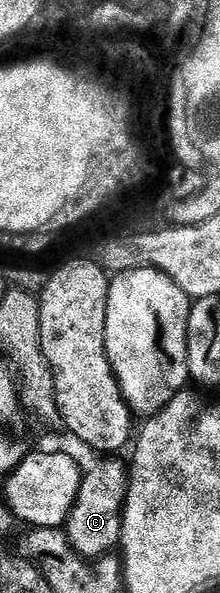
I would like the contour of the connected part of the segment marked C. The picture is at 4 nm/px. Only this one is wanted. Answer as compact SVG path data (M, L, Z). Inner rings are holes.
M100 459L91 469L87 468L82 474L80 491L76 495L76 503L68 515L64 526L66 538L70 540L70 546L77 553L87 559L97 559L113 554L119 548L122 539L122 512L126 506L126 496L130 486L130 474L125 464L121 465L118 459Z

